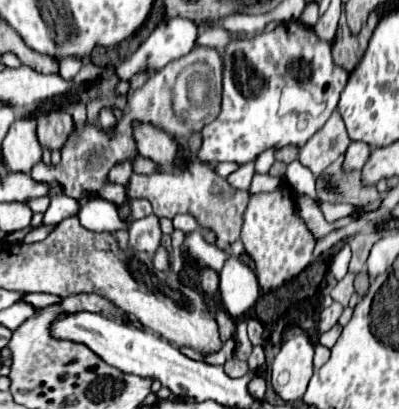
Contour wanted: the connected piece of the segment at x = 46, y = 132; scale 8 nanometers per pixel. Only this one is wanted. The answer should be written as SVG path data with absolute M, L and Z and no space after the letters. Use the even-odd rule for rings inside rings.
M51 110L37 114L37 138L49 150L61 150L71 132L75 132L73 116L65 110Z

